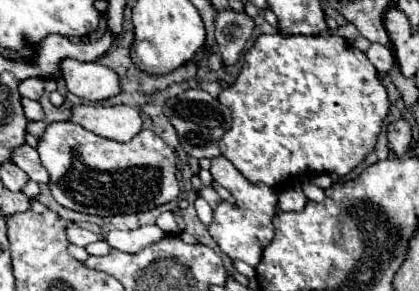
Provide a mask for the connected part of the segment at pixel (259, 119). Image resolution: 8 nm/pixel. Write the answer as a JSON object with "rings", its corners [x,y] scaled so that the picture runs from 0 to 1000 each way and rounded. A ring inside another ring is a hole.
{"rings":[[[661,113],[661,120],[618,120],[609,155],[585,182],[585,210],[580,210],[580,237],[570,251],[570,265],[561,271],[561,285],[542,306],[532,306],[518,333],[532,361],[542,361],[551,381],[556,381],[556,430],[551,443],[527,471],[527,533],[542,540],[599,629],[613,629],[613,622],[628,622],[637,636],[685,636],[685,622],[699,608],[699,601],[718,601],[718,595],[804,595],[804,601],[828,601],[833,588],[842,588],[876,526],[885,526],[895,512],[895,491],[900,491],[900,464],[909,450],[909,430],[928,388],[928,347],[924,347],[924,320],[919,320],[919,299],[905,285],[905,265],[900,265],[900,244],[895,230],[881,216],[881,203],[871,196],[871,182],[852,175],[852,168],[838,168],[823,155],[823,141],[804,120],[675,120],[675,113]],[[599,265],[632,265],[623,278],[623,292],[613,299],[613,313],[599,320]]]}

